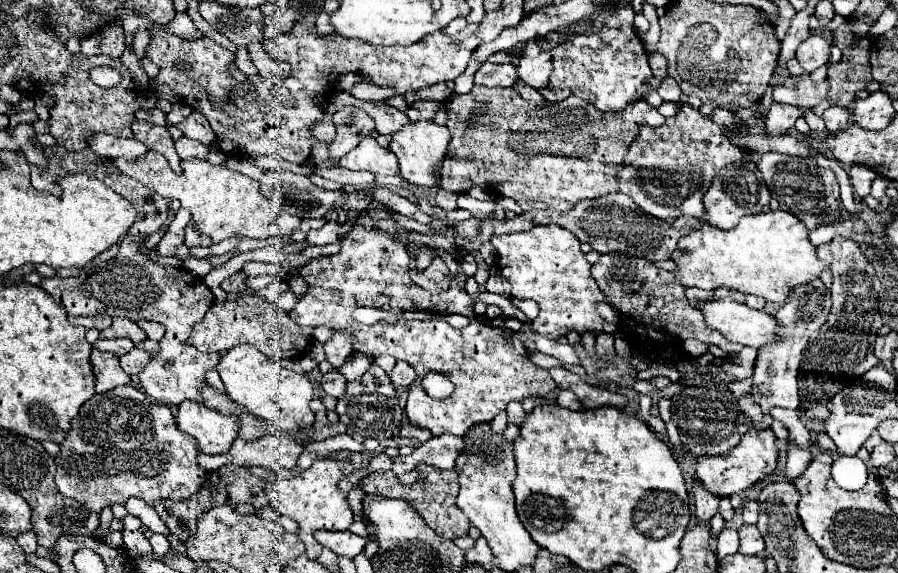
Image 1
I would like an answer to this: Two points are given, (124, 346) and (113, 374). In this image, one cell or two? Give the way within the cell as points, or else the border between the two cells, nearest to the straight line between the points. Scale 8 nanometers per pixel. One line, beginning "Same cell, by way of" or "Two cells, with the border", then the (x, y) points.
Two cells, with the border (93, 349), (99, 350), (100, 352), (111, 352), (112, 354), (115, 354), (119, 357)

